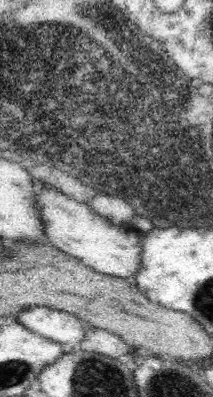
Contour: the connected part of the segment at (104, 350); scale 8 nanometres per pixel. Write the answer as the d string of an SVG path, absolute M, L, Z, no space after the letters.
M101 328L87 330L79 348L81 351L94 352L109 358L119 358L121 354L128 356L129 352L129 345L120 336Z

